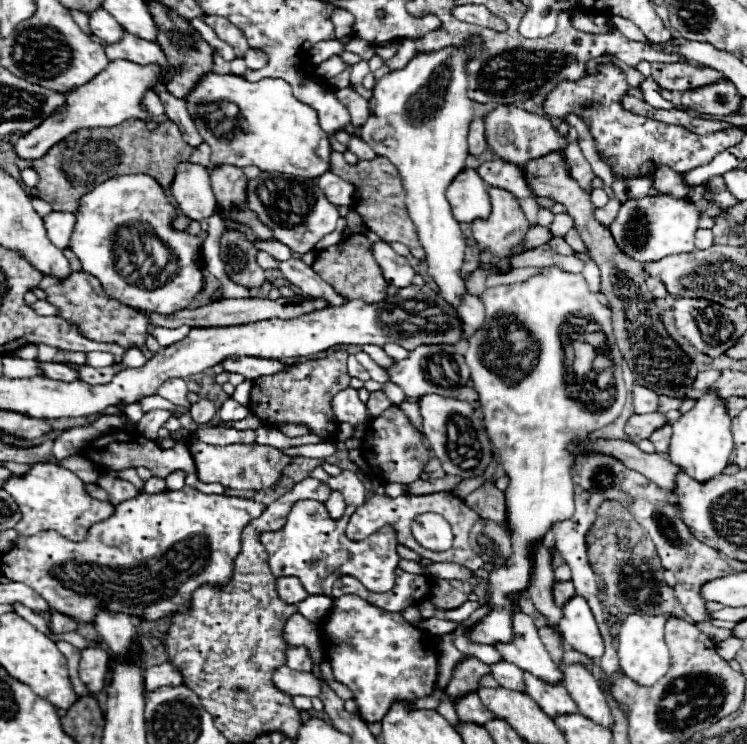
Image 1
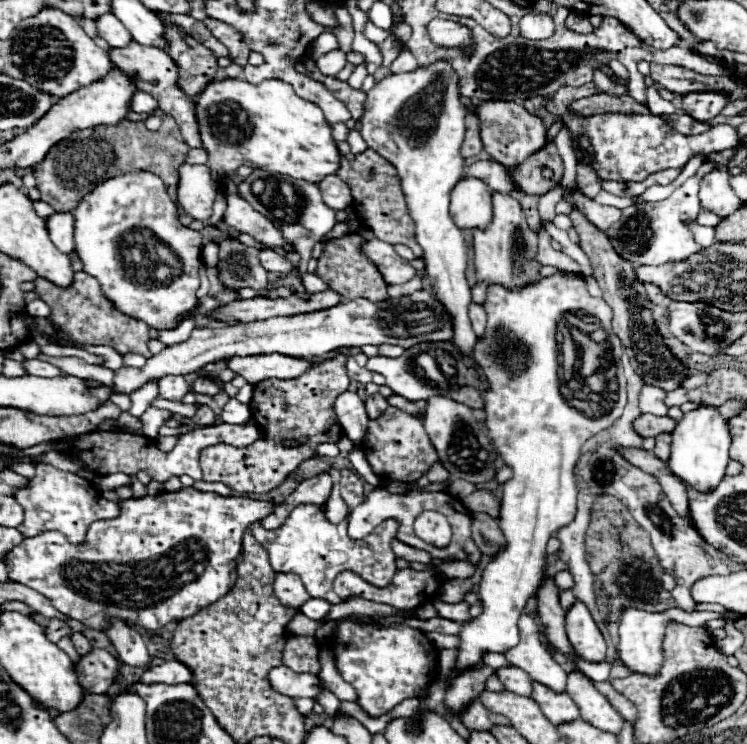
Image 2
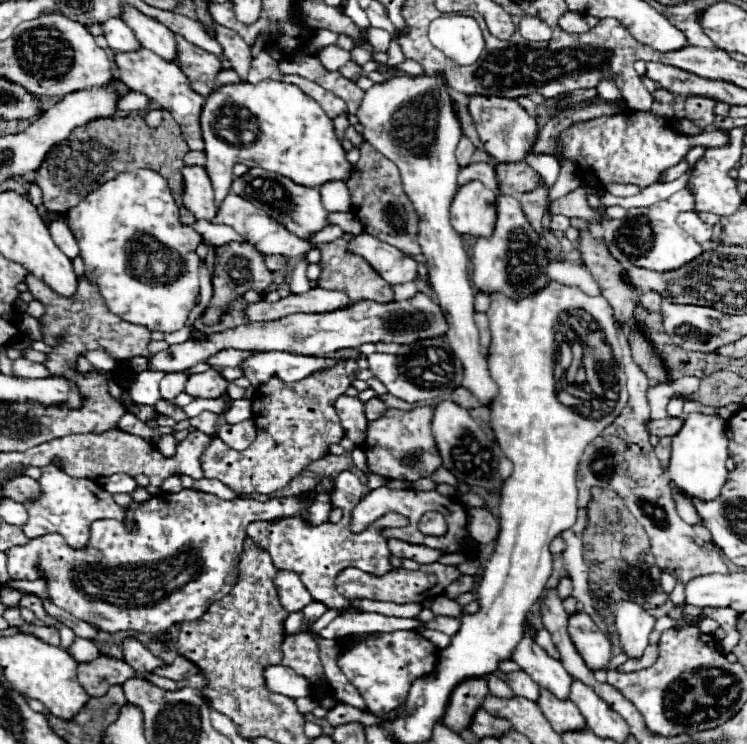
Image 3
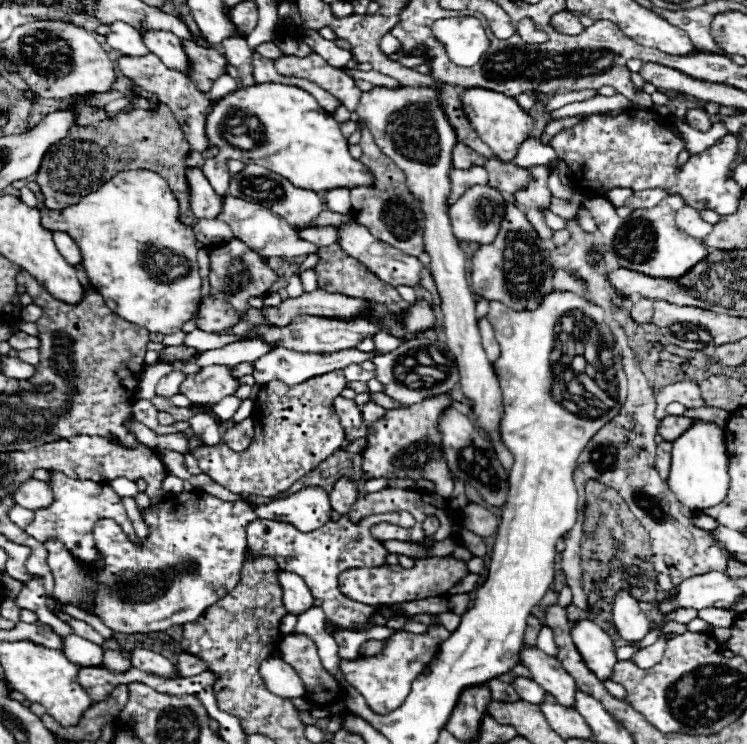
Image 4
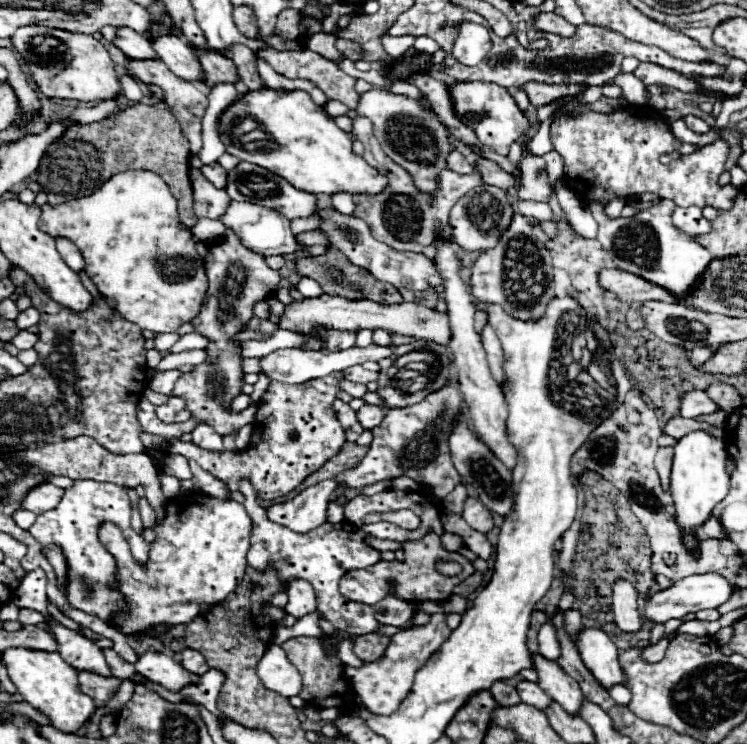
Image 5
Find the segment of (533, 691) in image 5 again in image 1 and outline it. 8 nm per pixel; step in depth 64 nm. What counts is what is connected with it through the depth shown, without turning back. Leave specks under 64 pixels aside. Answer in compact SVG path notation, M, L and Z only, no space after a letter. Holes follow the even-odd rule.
M498 662L492 668L492 676L498 680L498 684L506 690L514 690L514 692L526 692L526 682L524 682L524 672L510 664L510 662Z

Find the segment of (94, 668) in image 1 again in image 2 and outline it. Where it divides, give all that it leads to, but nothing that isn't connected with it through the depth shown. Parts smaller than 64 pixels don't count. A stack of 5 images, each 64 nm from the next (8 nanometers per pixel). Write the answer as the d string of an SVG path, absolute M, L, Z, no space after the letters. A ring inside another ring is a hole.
M94 648L88 656L84 656L78 666L76 666L76 676L80 686L86 692L98 692L106 694L110 686L118 680L120 676L122 662L114 658L110 652Z

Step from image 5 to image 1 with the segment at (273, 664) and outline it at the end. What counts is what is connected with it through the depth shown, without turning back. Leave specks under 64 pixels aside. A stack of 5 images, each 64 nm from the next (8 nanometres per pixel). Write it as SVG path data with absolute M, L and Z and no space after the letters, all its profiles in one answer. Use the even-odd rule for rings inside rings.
M282 666L278 668L274 674L272 674L272 680L274 680L274 686L290 696L318 696L322 686L318 682L316 676L312 676L310 672L294 672L292 668L288 666Z

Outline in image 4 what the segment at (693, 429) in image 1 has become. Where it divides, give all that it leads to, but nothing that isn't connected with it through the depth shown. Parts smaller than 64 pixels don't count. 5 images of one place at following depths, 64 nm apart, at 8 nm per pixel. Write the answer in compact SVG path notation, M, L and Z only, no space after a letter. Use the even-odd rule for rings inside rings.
M694 422L694 426L672 442L672 466L668 486L686 512L702 514L704 508L720 504L728 492L728 452L724 442L724 430L716 424Z

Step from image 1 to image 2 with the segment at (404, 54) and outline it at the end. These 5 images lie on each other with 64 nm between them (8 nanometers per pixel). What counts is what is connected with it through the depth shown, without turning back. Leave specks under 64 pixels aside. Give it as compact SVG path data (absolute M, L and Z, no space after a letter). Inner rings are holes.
M402 48L402 52L400 52L400 56L392 62L392 66L390 66L390 70L394 72L394 74L404 74L404 72L412 72L412 70L416 70L418 68L418 62L412 58L412 52L408 52L406 48Z

